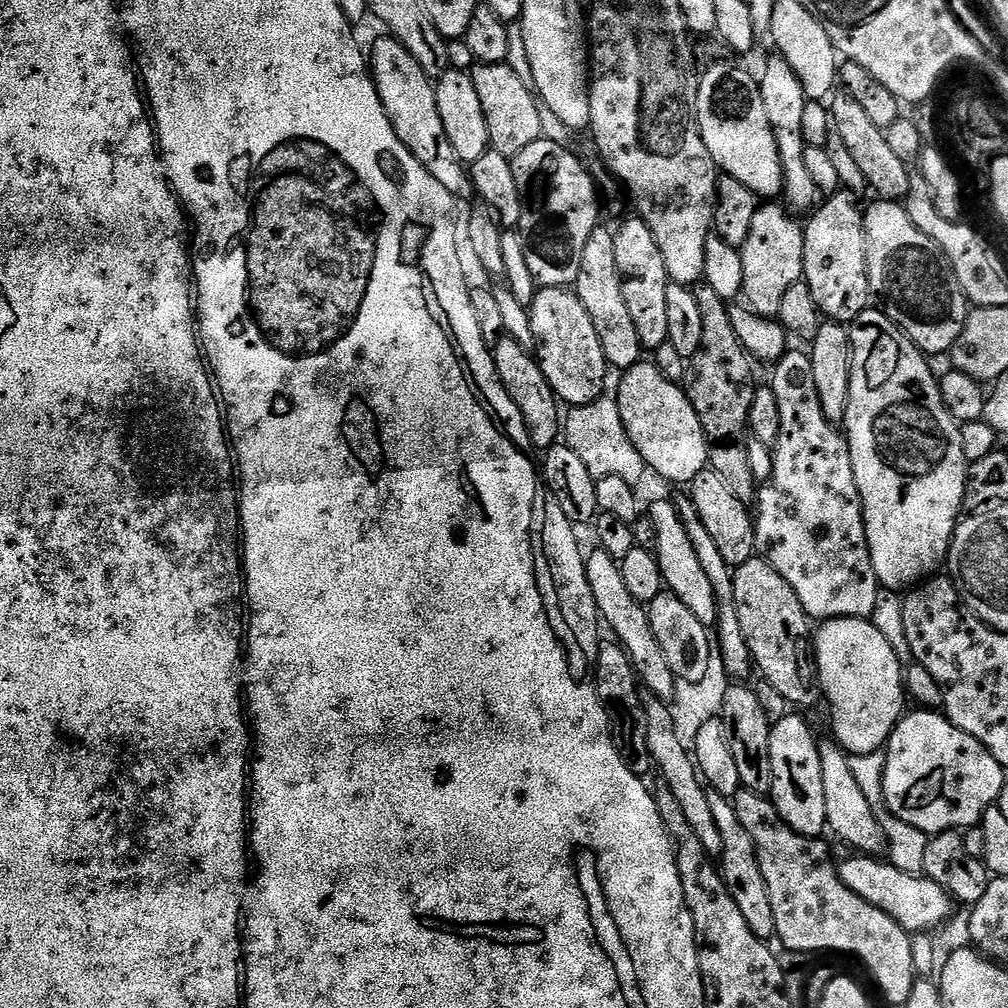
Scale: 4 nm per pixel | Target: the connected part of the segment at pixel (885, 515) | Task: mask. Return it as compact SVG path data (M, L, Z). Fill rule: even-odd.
M869 310L853 320L850 335L850 402L842 428L850 446L854 482L858 482L862 498L866 538L877 585L900 594L929 579L935 573L932 571L947 561L948 545L962 516L969 463L962 454L960 424L946 410L946 402L942 402L940 381L928 365L929 357L913 346L911 338L879 310Z

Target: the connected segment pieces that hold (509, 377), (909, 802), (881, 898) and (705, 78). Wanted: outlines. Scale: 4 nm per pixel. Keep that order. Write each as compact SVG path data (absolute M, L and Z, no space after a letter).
M501 335L500 339L495 341L491 354L506 394L510 394L514 406L518 406L522 414L533 449L547 450L554 447L562 436L562 408L550 382L546 382L546 374L542 374L540 361L529 349L518 346L518 342L506 335Z
M912 710L901 716L900 721L896 723L896 728L892 732L892 736L886 745L886 766L884 767L884 793L886 794L886 802L890 806L890 810L898 818L902 818L902 822L906 822L910 826L914 826L918 830L924 832L925 836L931 838L940 832L954 832L957 830L967 830L975 828L984 818L984 812L987 808L995 805L998 794L1002 790L1005 781L1000 777L1002 769L995 758L988 753L986 746L982 746L982 742L978 742L970 734L963 732L958 726L954 726L948 720L948 717L936 710Z
M852 854L849 860L839 861L838 871L842 882L858 894L858 898L866 898L870 906L878 906L898 926L902 926L910 934L928 934L939 924L944 924L952 916L954 901L952 896L942 886L919 875L911 876L898 870L892 864L885 862L872 854Z
M716 64L705 72L703 69L696 85L694 103L702 142L706 142L706 150L710 150L717 169L723 175L733 176L735 180L742 182L742 186L749 188L757 197L779 197L784 190L784 171L778 154L778 142L774 138L774 130L770 130L770 118L766 118L757 80L750 78L750 74L742 66L736 65L735 68L732 64Z

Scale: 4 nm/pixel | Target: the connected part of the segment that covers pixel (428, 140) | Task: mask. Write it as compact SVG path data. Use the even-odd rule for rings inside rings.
M381 34L372 44L370 52L370 75L376 83L378 98L384 107L384 113L390 118L390 126L394 126L394 134L422 162L422 166L439 182L454 198L460 198L470 188L469 169L454 154L454 146L450 146L450 138L446 138L446 126L442 126L442 114L438 114L436 101L436 85L414 62L410 50L402 46L394 37Z

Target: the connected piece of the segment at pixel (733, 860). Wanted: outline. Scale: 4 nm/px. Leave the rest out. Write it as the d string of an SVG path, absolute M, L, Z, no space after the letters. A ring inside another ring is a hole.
M709 791L710 811L714 813L714 822L718 822L718 830L722 834L722 854L718 858L720 876L730 890L730 898L738 902L738 910L746 917L750 930L760 940L768 942L776 935L774 926L774 909L770 907L770 890L766 890L766 878L762 878L762 866L758 866L758 854L754 850L754 838L738 822L738 814L734 810L729 797Z

